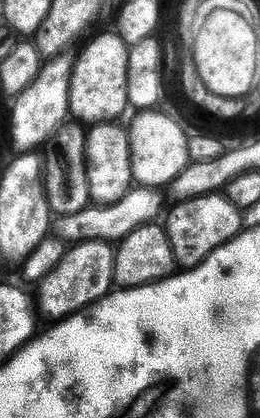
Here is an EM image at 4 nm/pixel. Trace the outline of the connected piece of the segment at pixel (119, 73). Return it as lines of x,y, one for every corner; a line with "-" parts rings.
117,33
99,35
79,55
79,60
69,71
66,86
66,106
73,120
80,119
86,125
109,123
118,120
123,109
128,108
127,66
129,46

